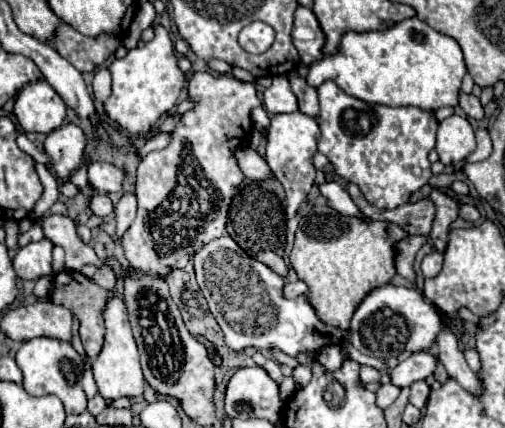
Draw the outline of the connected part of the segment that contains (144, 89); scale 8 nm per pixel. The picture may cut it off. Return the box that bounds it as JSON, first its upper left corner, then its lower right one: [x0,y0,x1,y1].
[103,26,185,138]

